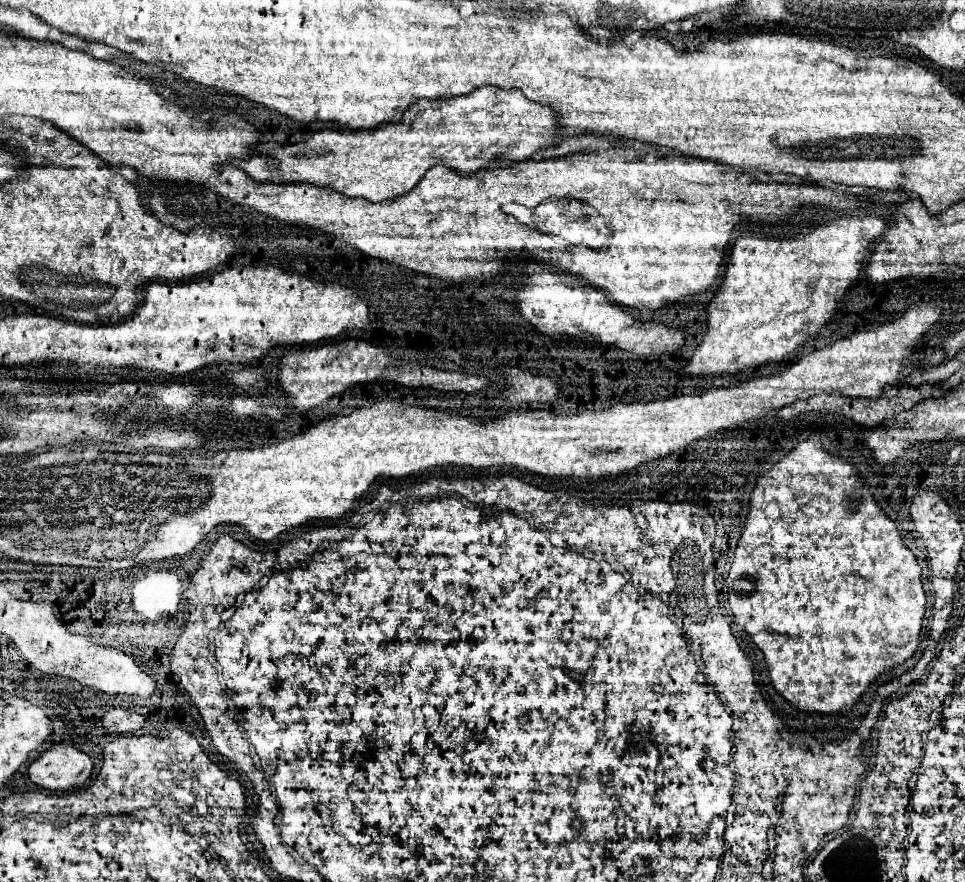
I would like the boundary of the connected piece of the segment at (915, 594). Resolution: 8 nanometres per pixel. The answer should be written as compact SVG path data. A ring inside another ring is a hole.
M812 435L810 439L798 443L794 451L790 451L784 459L780 457L778 461L774 461L774 465L770 469L764 469L764 473L756 479L754 493L750 493L750 515L746 515L742 539L738 541L738 547L734 551L734 567L738 571L744 571L744 575L750 575L746 579L738 579L740 591L730 593L730 607L734 611L734 617L750 633L752 641L764 653L774 689L800 711L836 715L844 707L856 705L868 689L868 685L872 685L882 673L902 665L918 649L922 617L926 609L926 595L920 581L920 565L904 545L896 523L884 515L884 511L872 499L870 489L862 485L860 477L856 475L856 469L840 457L832 457L830 453L826 453L818 435Z

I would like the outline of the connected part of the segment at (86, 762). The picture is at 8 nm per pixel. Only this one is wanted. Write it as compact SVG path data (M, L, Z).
M52 745L28 767L28 777L48 791L72 791L92 775L92 761L70 745Z

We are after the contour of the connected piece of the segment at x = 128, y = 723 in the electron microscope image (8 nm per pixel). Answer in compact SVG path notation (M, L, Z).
M108 709L102 713L102 725L112 735L124 735L130 731L138 731L144 727L144 723L146 723L146 719L134 711Z

